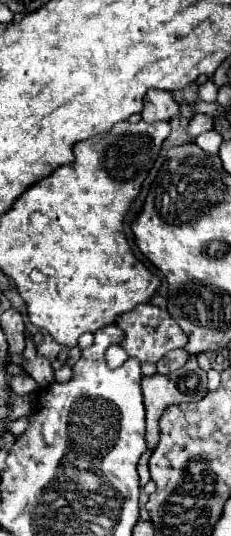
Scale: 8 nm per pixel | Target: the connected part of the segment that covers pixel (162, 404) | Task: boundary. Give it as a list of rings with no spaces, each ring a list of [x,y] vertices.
[[[192,356],[182,368],[178,368],[172,374],[154,374],[150,378],[142,378],[142,394],[144,394],[144,406],[146,406],[146,452],[142,454],[140,462],[138,462],[138,474],[140,474],[140,486],[144,486],[150,480],[148,474],[148,460],[152,450],[158,444],[158,436],[160,436],[160,426],[158,420],[164,414],[164,410],[172,404],[182,404],[182,402],[198,402],[208,394],[208,386],[206,386],[206,372],[198,366],[196,356]]]

